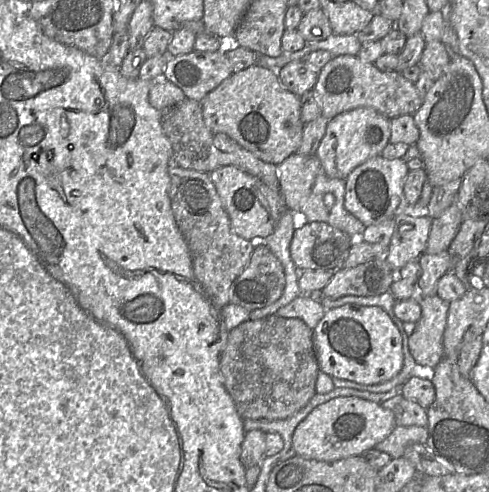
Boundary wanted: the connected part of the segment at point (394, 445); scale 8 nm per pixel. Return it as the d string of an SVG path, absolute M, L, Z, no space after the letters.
M395 426L393 431L374 448L389 454L392 458L402 457L411 444L425 444L428 428L423 426Z

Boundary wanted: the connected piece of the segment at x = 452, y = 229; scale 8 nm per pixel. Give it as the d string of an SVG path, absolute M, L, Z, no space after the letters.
M456 202L442 215L432 219L429 239L425 253L439 254L448 251L462 222L462 214Z

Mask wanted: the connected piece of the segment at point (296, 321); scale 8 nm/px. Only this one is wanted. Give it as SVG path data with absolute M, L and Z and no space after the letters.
M276 314L259 320L247 320L228 333L220 356L220 370L224 385L243 420L283 420L307 405L317 393L316 381L320 372L313 342L313 329L299 318L285 318Z

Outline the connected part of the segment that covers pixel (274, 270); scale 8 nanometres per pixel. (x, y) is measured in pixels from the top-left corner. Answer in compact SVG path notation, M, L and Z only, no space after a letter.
M264 241L257 242L250 261L230 288L230 303L249 312L277 301L286 286L284 268Z

